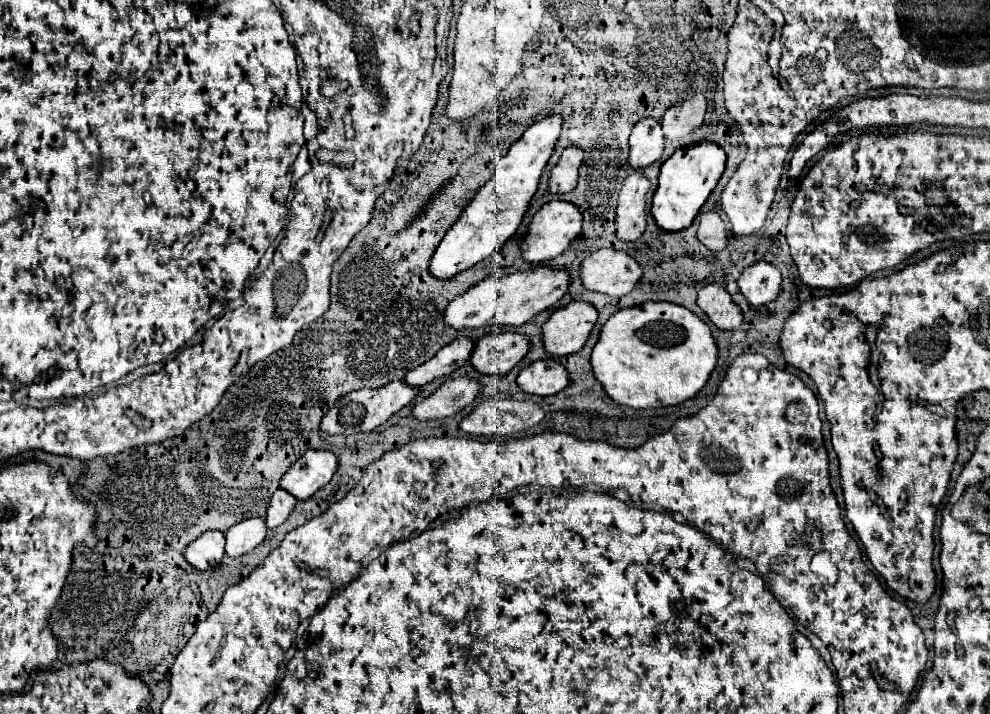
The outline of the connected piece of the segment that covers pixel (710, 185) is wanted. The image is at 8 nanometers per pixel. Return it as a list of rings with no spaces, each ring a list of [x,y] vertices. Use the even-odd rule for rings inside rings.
[[[701,141],[701,143],[693,143],[689,147],[675,151],[673,157],[669,157],[661,165],[659,185],[653,195],[653,205],[651,205],[653,219],[661,231],[673,233],[673,231],[687,229],[693,223],[701,205],[707,201],[709,193],[715,189],[717,181],[721,179],[725,161],[727,161],[727,155],[719,145]]]

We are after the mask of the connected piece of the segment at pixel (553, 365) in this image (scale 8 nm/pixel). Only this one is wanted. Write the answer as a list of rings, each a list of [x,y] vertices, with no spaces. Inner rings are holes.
[[[555,359],[535,361],[529,367],[525,367],[517,377],[517,385],[523,393],[539,395],[539,397],[547,397],[563,391],[567,383],[569,383],[567,371]]]

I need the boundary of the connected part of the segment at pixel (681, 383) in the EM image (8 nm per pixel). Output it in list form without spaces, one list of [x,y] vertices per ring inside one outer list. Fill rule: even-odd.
[[[647,301],[637,307],[619,309],[601,327],[599,341],[591,353],[593,375],[603,385],[605,393],[619,405],[627,405],[633,409],[679,405],[691,399],[707,383],[711,371],[715,369],[715,363],[717,363],[717,345],[709,331],[709,325],[703,323],[689,309],[669,301],[659,303]]]

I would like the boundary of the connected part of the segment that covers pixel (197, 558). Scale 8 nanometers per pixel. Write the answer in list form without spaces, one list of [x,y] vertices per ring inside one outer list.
[[[205,531],[195,541],[191,541],[183,551],[187,563],[199,571],[217,567],[223,555],[225,555],[225,535],[219,531]]]

